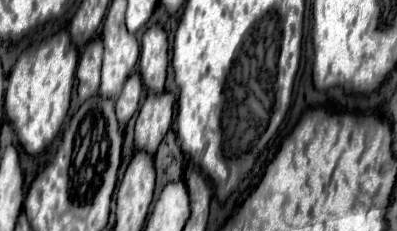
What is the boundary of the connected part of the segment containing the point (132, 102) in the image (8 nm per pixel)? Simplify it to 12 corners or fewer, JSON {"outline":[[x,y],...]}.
{"outline":[[138,72],[128,80],[116,100],[120,124],[132,118],[142,96]]}

